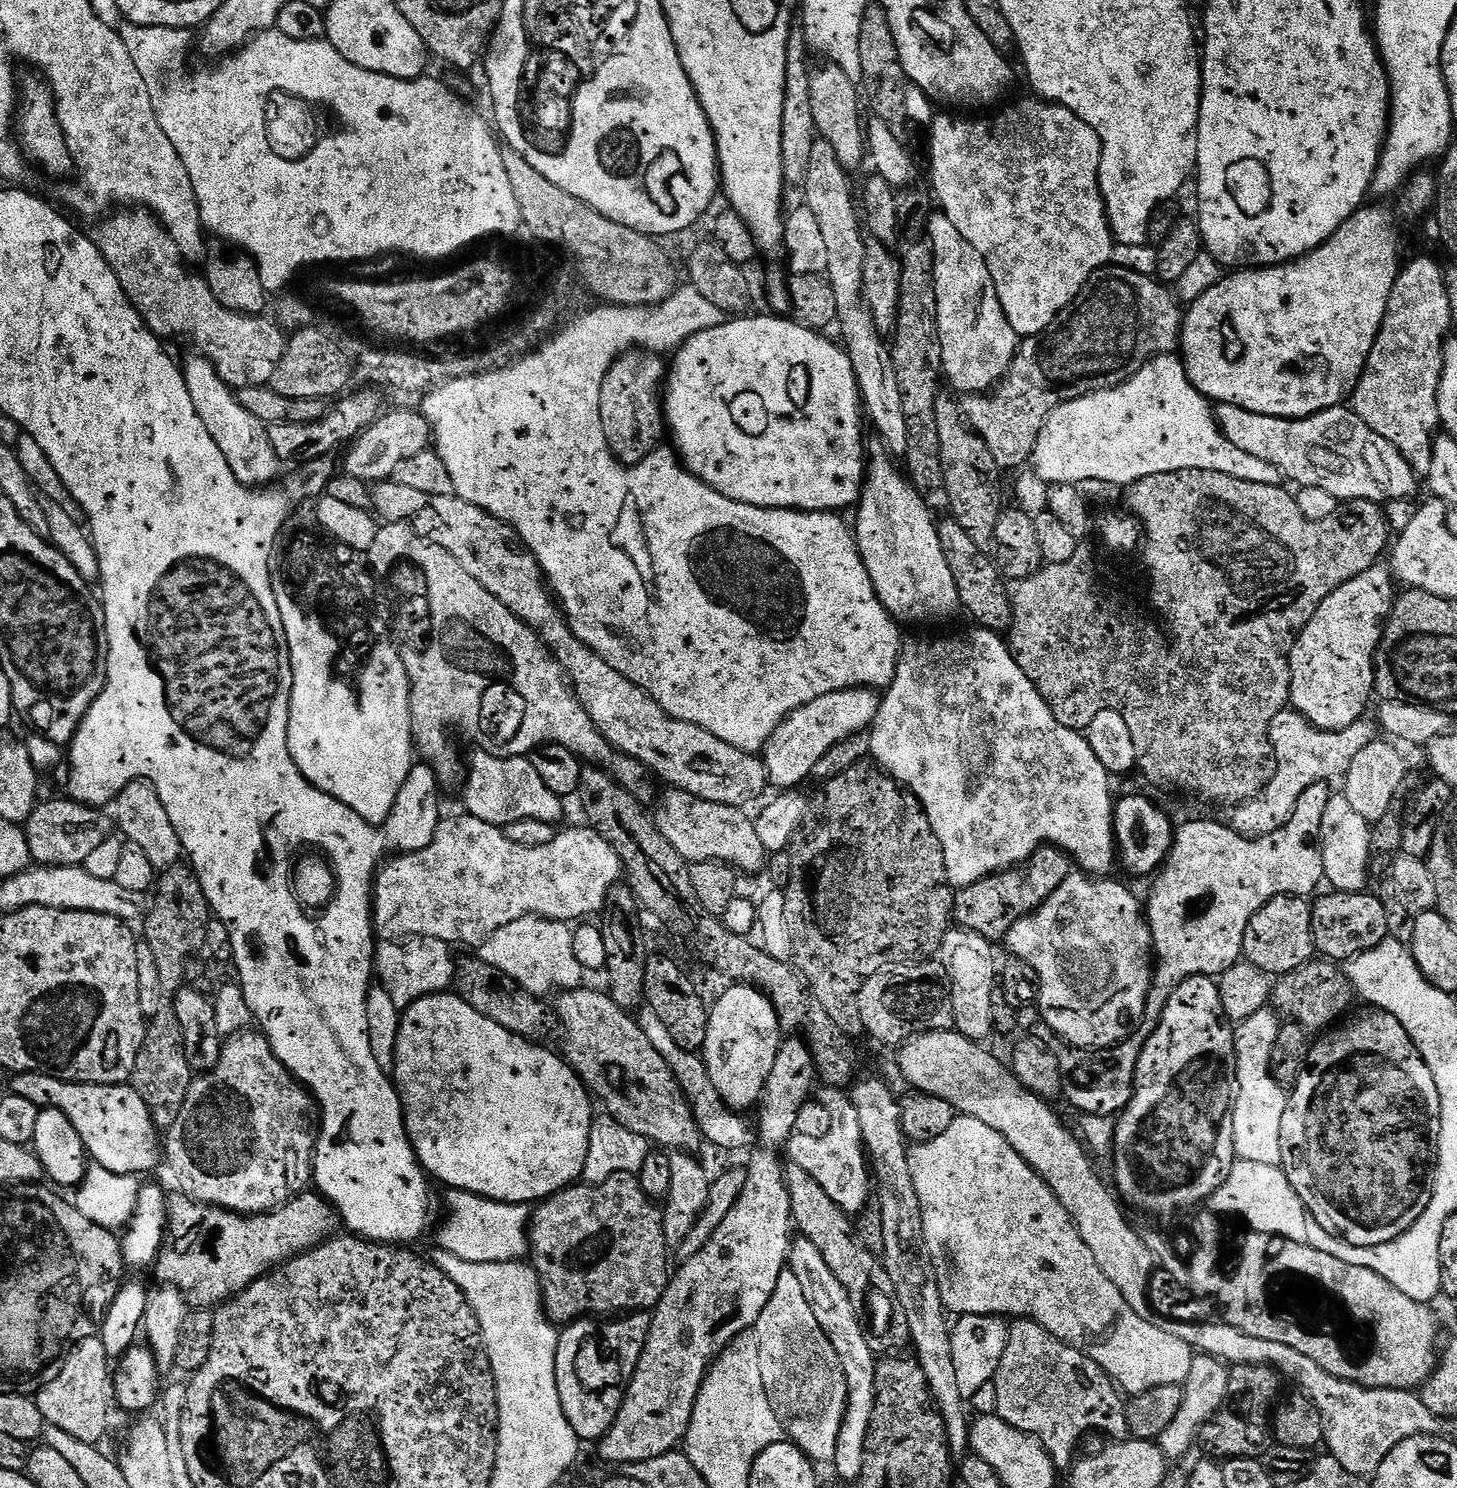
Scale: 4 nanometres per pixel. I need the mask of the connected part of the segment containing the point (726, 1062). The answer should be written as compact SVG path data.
M733 983L717 998L716 1005L711 1005L702 1055L714 1087L729 1108L745 1110L755 1109L759 1105L766 1078L770 1078L770 1070L774 1070L774 1058L778 1058L781 1043L779 1016L775 1006L759 988Z

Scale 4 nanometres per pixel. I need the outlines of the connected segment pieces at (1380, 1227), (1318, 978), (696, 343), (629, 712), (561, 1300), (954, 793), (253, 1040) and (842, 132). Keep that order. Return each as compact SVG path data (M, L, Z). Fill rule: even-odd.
M1364 1006L1361 1009L1357 1016L1349 1015L1343 1023L1333 1027L1327 1034L1321 1035L1317 1039L1321 1040L1312 1044L1308 1063L1305 1064L1296 1085L1290 1089L1288 1104L1282 1114L1282 1130L1280 1131L1282 1158L1279 1167L1284 1169L1286 1178L1290 1186L1294 1186L1298 1198L1302 1198L1304 1207L1308 1209L1308 1215L1322 1230L1354 1246L1382 1246L1398 1238L1406 1230L1410 1230L1410 1226L1414 1226L1414 1222L1422 1218L1432 1197L1434 1161L1440 1139L1440 1099L1438 1098L1438 1086L1434 1086L1434 1074L1430 1074L1430 1066L1426 1066L1422 1054L1418 1054L1402 1022L1398 1022L1394 1014L1381 1008Z
M1313 958L1306 966L1275 981L1270 1004L1285 1021L1300 1024L1309 1033L1320 1034L1331 1029L1349 1011L1352 1000L1354 989L1347 971L1339 963Z
M767 314L768 316L756 316L753 320L744 320L748 318L728 318L723 324L714 326L710 330L702 330L690 337L684 344L680 345L671 357L670 367L666 372L666 391L664 392L664 419L666 421L667 431L670 433L671 443L674 445L675 451L678 453L683 465L702 481L706 486L710 486L714 490L718 490L718 494L722 494L726 498L730 498L734 502L742 502L750 506L758 506L759 508L794 508L798 512L834 512L839 513L840 508L851 509L853 505L859 501L860 489L864 487L864 473L866 471L866 436L860 433L860 416L862 420L862 401L860 399L860 387L856 381L854 374L854 366L850 362L847 352L839 343L836 344L832 340L827 340L827 335L821 334L815 328L805 328L803 324L792 318L781 318L776 314Z
M395 478L379 481L372 488L371 511L385 524L409 524L422 539L430 544L442 546L442 550L454 554L454 558L462 562L462 570L466 570L466 574L478 578L478 582L482 582L482 586L486 586L486 590L490 590L490 594L494 594L498 602L505 604L516 617L529 624L543 640L553 660L557 660L564 668L564 673L572 681L576 697L582 702L586 714L590 714L590 722L594 722L602 738L606 738L606 742L610 742L617 753L634 758L643 764L653 777L661 776L666 782L665 785L681 788L697 800L744 808L754 803L764 791L769 791L768 771L759 755L738 750L730 746L730 742L714 738L710 730L702 730L702 726L694 726L690 722L682 722L666 714L666 710L658 706L658 702L649 692L642 691L637 684L630 682L630 678L618 674L618 670L614 670L610 662L594 654L590 646L583 644L572 633L568 620L548 587L544 571L538 566L532 551L524 547L524 543L510 525L503 524L486 510L461 500L455 494L450 496L422 494L422 490L402 486Z
M631 1172L614 1174L610 1178L606 1178L606 1182L602 1182L601 1184L577 1182L572 1187L564 1188L561 1192L555 1192L552 1196L549 1196L547 1200L543 1201L531 1213L528 1242L530 1245L530 1263L536 1269L537 1276L540 1279L541 1294L544 1300L544 1312L548 1316L548 1319L556 1326L567 1326L573 1320L583 1320L591 1316L608 1318L613 1314L631 1314L633 1312L655 1309L668 1288L670 1279L668 1255L670 1255L670 1249L666 1242L666 1234L664 1233L664 1213L661 1205L657 1201L652 1200L646 1194L646 1190L642 1190L639 1175Z
M976 626L973 629L973 632L968 632L965 636L948 636L945 640L912 640L901 647L896 673L883 693L880 709L868 736L872 747L871 759L893 780L904 785L920 799L920 805L924 808L934 834L938 834L938 842L942 842L948 883L953 889L959 890L976 884L987 876L995 876L1010 868L1022 866L1042 846L1061 848L1067 856L1072 857L1077 869L1093 877L1111 877L1112 867L1117 867L1118 864L1118 849L1112 821L1114 795L1112 796L1112 784L1108 781L1111 779L1106 766L1102 766L1102 762L1098 762L1098 757L1094 755L1094 750L1090 750L1087 735L1075 728L1062 726L1062 722L1054 718L1050 706L1044 701L1042 694L1038 694L1034 682L1030 682L1030 678L1022 674L1022 666L1018 666L1007 643L997 633L986 628Z
M245 1030L231 1035L223 1041L224 1049L220 1055L218 1066L212 1072L205 1072L193 1079L190 1090L186 1094L186 1102L182 1102L182 1110L174 1122L174 1126L167 1129L166 1136L166 1164L172 1167L176 1180L180 1183L179 1191L185 1196L201 1204L213 1204L215 1208L224 1208L228 1212L241 1214L267 1214L285 1204L297 1194L305 1191L312 1180L312 1157L316 1154L316 1138L318 1135L318 1105L311 1092L295 1080L282 1066L270 1046L270 1042L259 1030Z
M821 63L821 68L813 67L810 78L810 107L814 109L814 122L819 139L830 142L834 146L834 154L838 154L838 162L849 170L855 170L866 160L865 129L866 124L860 121L860 104L862 108L862 92L857 81L846 78L842 66Z

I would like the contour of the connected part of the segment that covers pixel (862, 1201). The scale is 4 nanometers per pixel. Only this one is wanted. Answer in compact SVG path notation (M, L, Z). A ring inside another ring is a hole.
M833 1114L830 1118L830 1130L822 1138L809 1138L806 1134L793 1134L786 1145L786 1156L791 1163L806 1170L806 1174L810 1174L810 1178L814 1178L814 1182L818 1182L818 1186L822 1186L822 1190L826 1190L826 1195L833 1200L834 1206L838 1206L843 1212L859 1214L869 1207L870 1165L863 1147L852 1148L851 1142L848 1141L848 1128L846 1125L840 1124L839 1115Z

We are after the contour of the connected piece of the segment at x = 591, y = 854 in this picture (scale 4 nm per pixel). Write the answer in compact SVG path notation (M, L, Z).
M461 814L461 816L452 816L449 820L448 817L441 819L438 830L434 834L434 842L430 842L430 846L426 846L417 852L406 852L397 855L395 858L389 859L381 867L376 874L374 885L372 918L377 937L381 941L425 936L426 938L438 938L449 946L457 946L456 944L479 946L485 944L498 930L510 926L510 922L518 922L527 916L539 916L541 920L559 920L561 922L573 922L572 920L576 920L575 922L580 922L585 918L592 918L595 912L596 915L603 913L604 903L610 894L610 890L614 885L621 883L621 880L622 865L618 854L614 854L610 842L606 842L606 838L602 838L602 834L598 834L590 827L581 826L581 828L568 828L565 832L564 829L557 831L554 842L546 842L546 846L534 846L531 848L530 846L518 846L515 842L510 842L510 838L506 838L503 828L495 828L492 824L482 822L478 818Z

